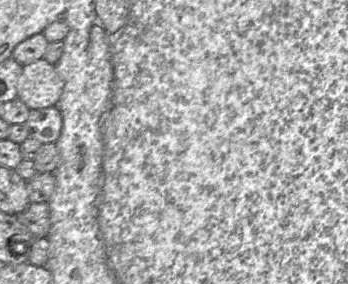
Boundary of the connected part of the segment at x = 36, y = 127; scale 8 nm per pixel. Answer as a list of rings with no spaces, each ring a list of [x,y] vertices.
[[[56,106],[30,110],[25,124],[29,137],[41,144],[56,143],[62,131],[62,115]]]

